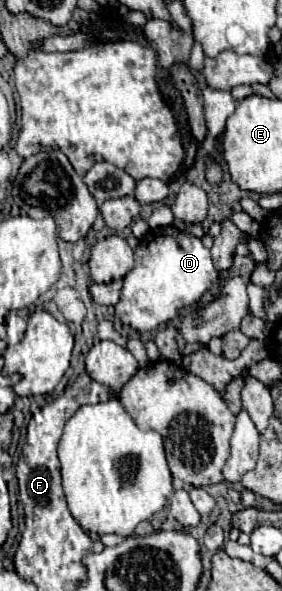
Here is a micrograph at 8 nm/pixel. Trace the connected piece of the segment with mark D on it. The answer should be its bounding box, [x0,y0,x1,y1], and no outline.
[115,227,218,333]

